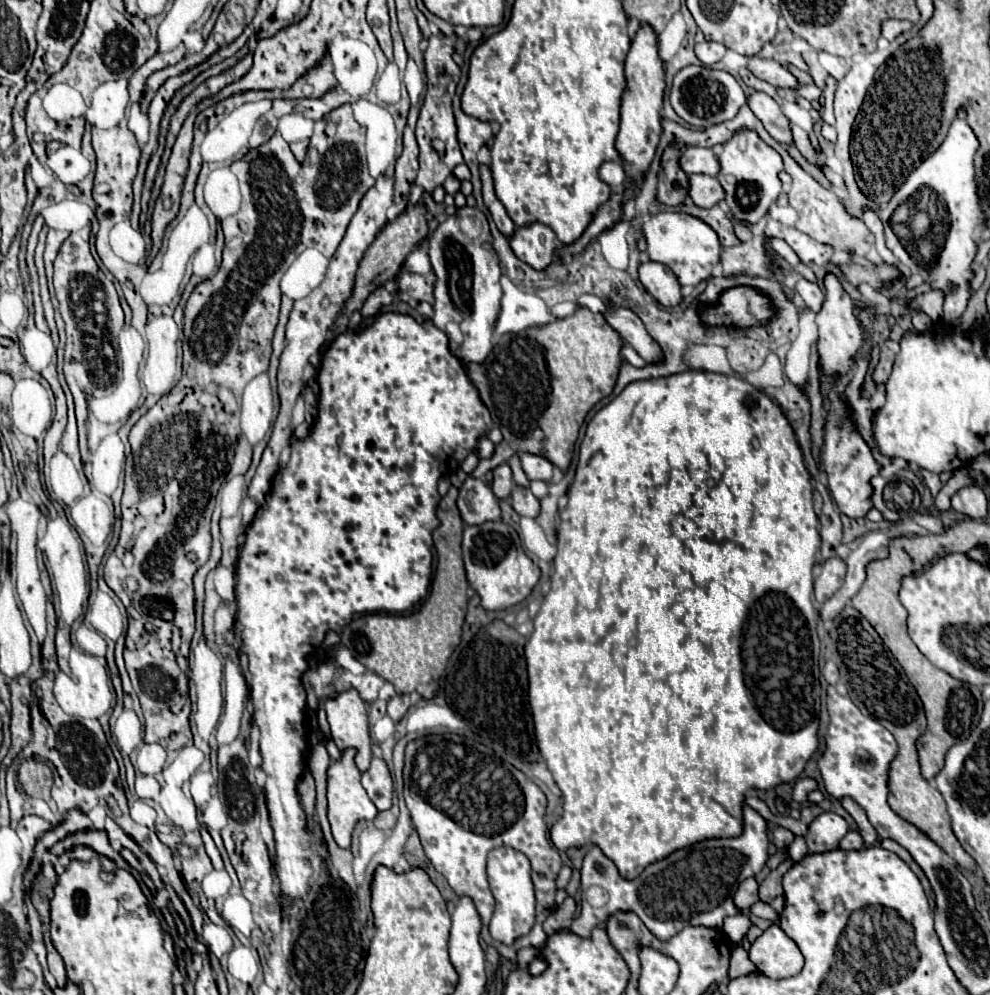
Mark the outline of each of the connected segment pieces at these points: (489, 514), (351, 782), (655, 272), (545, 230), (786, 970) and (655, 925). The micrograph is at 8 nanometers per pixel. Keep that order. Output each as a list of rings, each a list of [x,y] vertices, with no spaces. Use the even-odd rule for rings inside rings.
[[[471,475],[465,479],[463,487],[459,489],[457,507],[467,525],[481,525],[485,521],[501,519],[499,501],[489,489],[489,485]]]
[[[347,749],[343,751],[341,759],[333,761],[327,775],[329,775],[329,787],[327,787],[327,799],[329,799],[329,823],[333,839],[339,847],[349,849],[351,847],[351,835],[359,821],[373,821],[377,817],[377,807],[367,797],[363,785],[361,785],[361,771],[355,765],[357,751]]]
[[[641,263],[639,267],[639,279],[645,285],[645,289],[663,305],[663,307],[677,307],[683,297],[681,297],[681,285],[677,283],[677,277],[669,267],[663,263]]]
[[[541,223],[517,227],[509,243],[515,255],[535,271],[545,271],[557,255],[557,239],[553,231]]]
[[[771,925],[751,943],[749,959],[771,979],[793,977],[803,969],[803,955],[779,925]]]
[[[745,805],[743,809],[743,821],[745,827],[739,837],[707,839],[687,849],[675,851],[669,857],[649,865],[633,881],[621,879],[617,867],[601,853],[601,849],[591,847],[581,867],[581,912],[573,921],[571,931],[575,931],[581,937],[589,937],[593,927],[597,927],[598,924],[603,925],[603,921],[607,921],[609,916],[618,910],[637,914],[645,923],[645,927],[661,941],[671,939],[687,925],[723,929],[725,917],[743,913],[733,903],[733,895],[739,883],[747,877],[757,875],[767,863],[767,849],[769,849],[767,821],[749,805]],[[593,867],[601,867],[601,877],[593,877]],[[590,911],[592,915],[589,915]]]

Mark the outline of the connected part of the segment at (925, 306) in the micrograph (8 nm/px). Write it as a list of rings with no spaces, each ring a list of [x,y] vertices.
[[[929,291],[925,295],[921,295],[921,299],[911,299],[911,307],[915,311],[923,309],[933,321],[939,321],[943,311],[941,311],[941,305],[943,305],[943,299],[945,299],[945,293],[943,291]]]

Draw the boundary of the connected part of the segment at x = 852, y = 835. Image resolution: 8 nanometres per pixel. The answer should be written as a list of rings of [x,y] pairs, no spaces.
[[[849,831],[843,839],[841,839],[841,843],[839,843],[839,847],[841,849],[861,849],[865,843],[863,843],[863,837],[859,835],[859,831]]]

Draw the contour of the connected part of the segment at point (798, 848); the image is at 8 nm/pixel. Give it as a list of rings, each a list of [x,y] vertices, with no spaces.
[[[795,836],[793,843],[788,847],[788,852],[794,862],[799,862],[808,854],[804,837]]]

